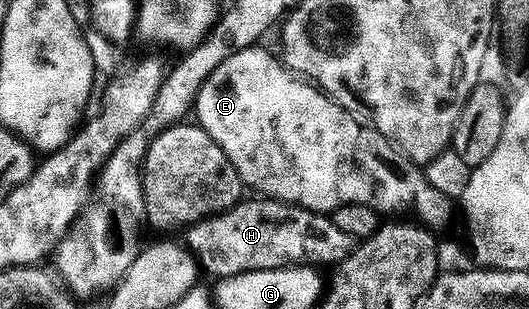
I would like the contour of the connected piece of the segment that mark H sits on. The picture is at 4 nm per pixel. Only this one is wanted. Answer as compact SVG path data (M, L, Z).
M253 196L253 199L242 200L230 210L210 218L199 220L184 231L184 245L193 253L202 267L205 266L214 274L214 279L230 278L243 272L270 270L284 266L311 266L314 268L332 267L353 253L355 240L348 232L343 232L333 223L327 214L316 214L302 206L292 206L289 202L279 202L264 196Z

